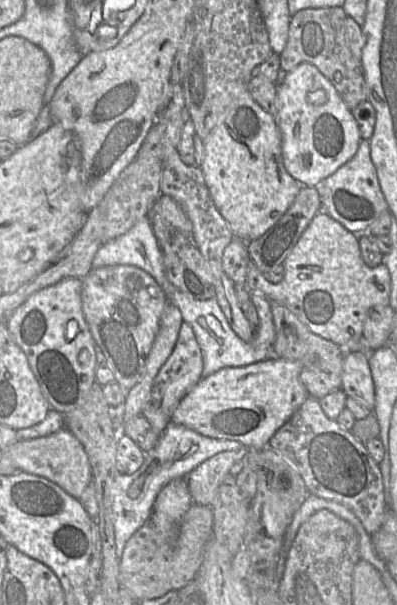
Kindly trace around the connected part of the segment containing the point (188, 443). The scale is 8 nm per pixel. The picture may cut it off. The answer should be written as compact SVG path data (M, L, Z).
M170 422L156 446L146 453L142 466L130 475L117 474L112 481L110 494L117 559L121 558L127 540L149 520L156 496L166 484L186 478L197 466L218 453L242 447L244 446L238 441L206 437L183 425Z

